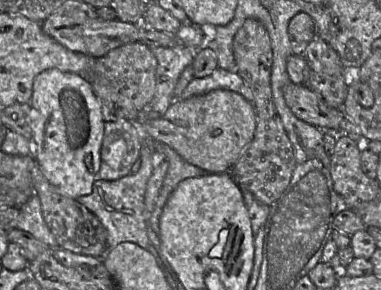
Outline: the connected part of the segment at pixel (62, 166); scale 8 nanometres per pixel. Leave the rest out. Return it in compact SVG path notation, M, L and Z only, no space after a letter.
M45 70L33 81L30 107L32 157L46 179L74 200L89 195L100 169L105 123L91 84L78 74Z

